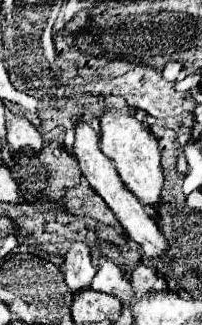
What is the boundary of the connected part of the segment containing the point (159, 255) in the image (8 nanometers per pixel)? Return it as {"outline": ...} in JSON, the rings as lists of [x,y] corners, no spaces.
{"outline":[[[83,121],[77,123],[77,127],[75,127],[75,145],[73,145],[73,149],[75,149],[77,161],[79,161],[79,169],[83,171],[87,183],[89,183],[89,185],[101,195],[101,199],[109,205],[109,209],[115,213],[117,221],[125,227],[125,233],[129,235],[129,239],[135,241],[135,243],[139,243],[141,249],[145,251],[145,255],[151,257],[151,259],[163,259],[163,257],[173,259],[173,257],[169,255],[169,243],[167,243],[167,239],[163,237],[163,233],[161,233],[161,229],[157,227],[157,223],[155,223],[155,221],[151,219],[151,215],[147,213],[147,207],[141,205],[133,193],[127,193],[127,189],[123,189],[123,183],[119,181],[119,177],[117,177],[117,173],[115,173],[115,167],[111,165],[111,161],[107,161],[107,157],[103,157],[103,153],[101,153],[101,149],[99,149],[99,135],[93,131],[91,125],[87,125],[87,123],[83,123]]]}

